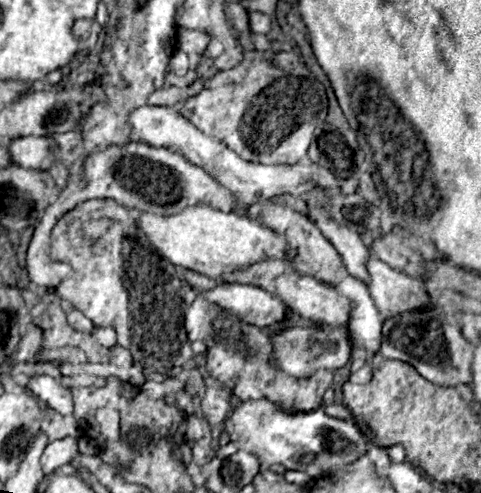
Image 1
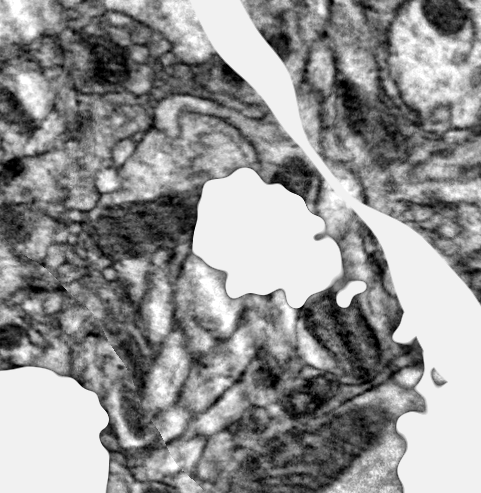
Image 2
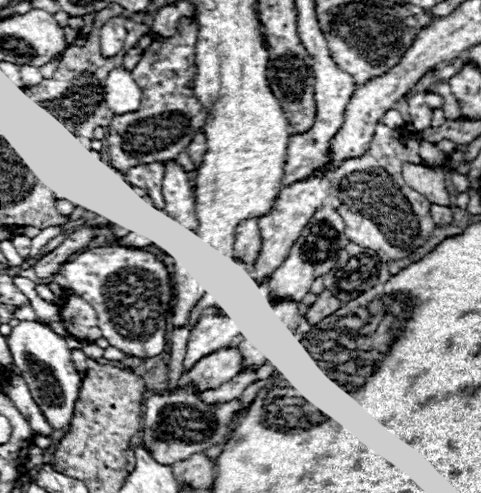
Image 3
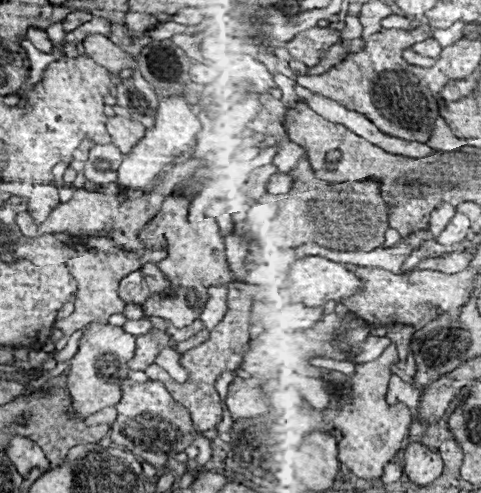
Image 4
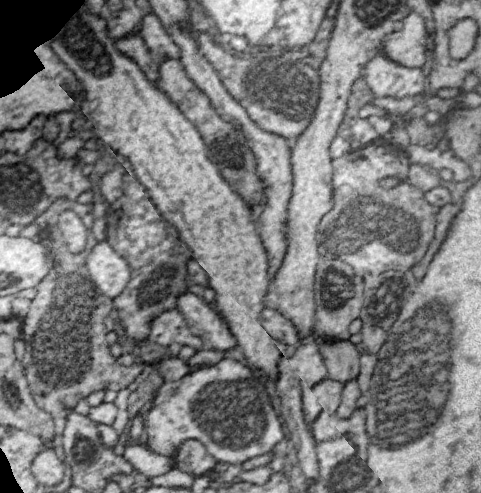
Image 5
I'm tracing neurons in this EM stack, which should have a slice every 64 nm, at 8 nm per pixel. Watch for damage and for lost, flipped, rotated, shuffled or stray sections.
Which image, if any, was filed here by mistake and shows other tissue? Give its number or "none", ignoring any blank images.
4

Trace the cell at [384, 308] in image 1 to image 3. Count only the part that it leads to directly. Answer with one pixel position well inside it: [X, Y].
[213, 371]

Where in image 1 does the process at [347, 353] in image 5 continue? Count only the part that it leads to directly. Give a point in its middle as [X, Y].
[402, 253]

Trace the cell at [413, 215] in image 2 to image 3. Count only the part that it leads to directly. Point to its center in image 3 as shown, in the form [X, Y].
[421, 116]

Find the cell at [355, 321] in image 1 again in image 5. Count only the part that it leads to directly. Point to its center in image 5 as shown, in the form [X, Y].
[306, 366]

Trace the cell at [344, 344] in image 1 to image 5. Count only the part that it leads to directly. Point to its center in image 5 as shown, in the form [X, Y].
[240, 426]

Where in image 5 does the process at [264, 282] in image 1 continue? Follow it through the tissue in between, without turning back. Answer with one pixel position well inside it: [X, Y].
[278, 326]

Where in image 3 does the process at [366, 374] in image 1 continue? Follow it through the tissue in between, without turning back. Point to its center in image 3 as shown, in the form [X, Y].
[179, 426]

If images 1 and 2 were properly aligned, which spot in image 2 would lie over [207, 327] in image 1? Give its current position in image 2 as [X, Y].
[129, 280]

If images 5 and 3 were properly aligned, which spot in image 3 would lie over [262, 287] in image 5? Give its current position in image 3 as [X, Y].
[261, 195]

